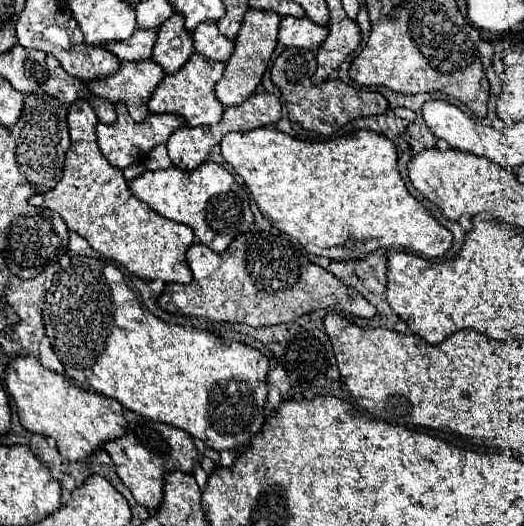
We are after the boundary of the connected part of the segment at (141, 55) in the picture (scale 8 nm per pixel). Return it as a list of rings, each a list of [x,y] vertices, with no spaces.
[[[137,29],[123,43],[109,43],[109,45],[105,45],[105,49],[111,51],[119,61],[139,63],[139,61],[151,57],[151,49],[153,49],[155,39],[157,39],[157,31],[155,29],[147,29],[147,31]]]

